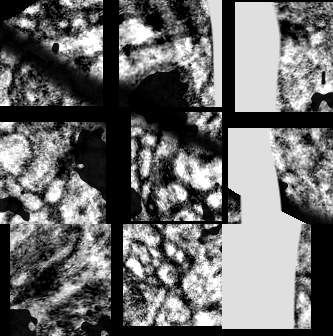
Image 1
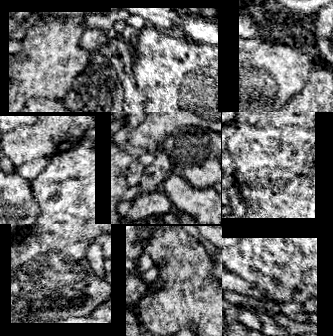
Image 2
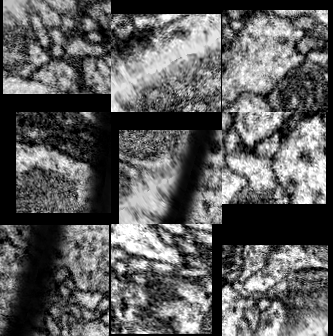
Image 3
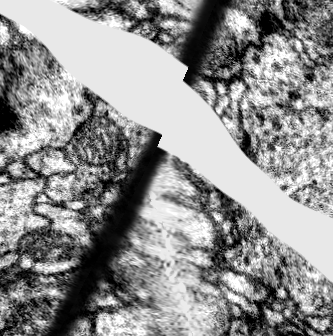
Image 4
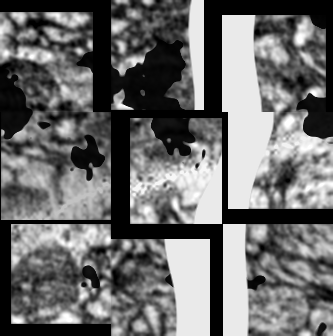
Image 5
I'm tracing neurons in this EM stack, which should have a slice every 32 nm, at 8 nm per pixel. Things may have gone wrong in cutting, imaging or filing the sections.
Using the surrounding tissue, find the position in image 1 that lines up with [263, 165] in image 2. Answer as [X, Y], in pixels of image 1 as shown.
[302, 168]

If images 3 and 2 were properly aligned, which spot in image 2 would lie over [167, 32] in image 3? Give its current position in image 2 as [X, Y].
[41, 232]

